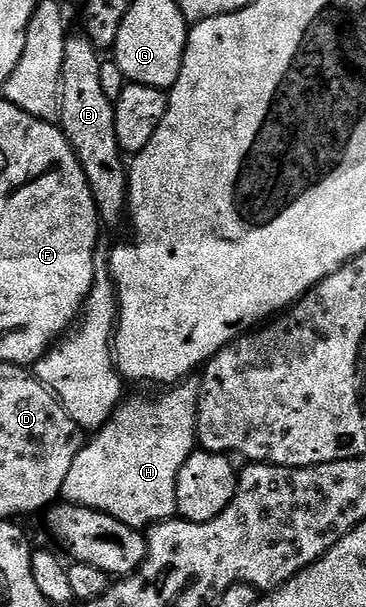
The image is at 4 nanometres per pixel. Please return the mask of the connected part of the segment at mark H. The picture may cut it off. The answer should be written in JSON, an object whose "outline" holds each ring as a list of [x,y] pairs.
{"outline":[[[186,380],[174,385],[172,388],[166,389],[164,392],[157,392],[154,398],[126,397],[112,416],[110,416],[108,424],[96,431],[96,433],[86,441],[85,446],[79,452],[79,456],[75,456],[70,470],[67,471],[67,480],[61,489],[64,501],[74,506],[86,506],[92,510],[101,510],[104,514],[115,516],[115,520],[130,523],[138,528],[148,528],[154,526],[156,522],[165,522],[168,518],[174,517],[174,515],[177,514],[177,481],[179,480],[179,468],[183,468],[183,464],[187,464],[187,460],[199,446],[197,441],[198,393],[198,383],[193,380]]]}

